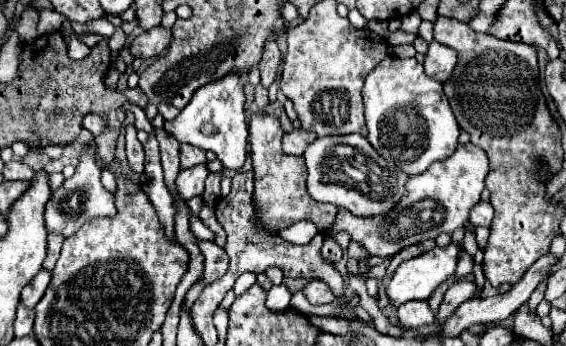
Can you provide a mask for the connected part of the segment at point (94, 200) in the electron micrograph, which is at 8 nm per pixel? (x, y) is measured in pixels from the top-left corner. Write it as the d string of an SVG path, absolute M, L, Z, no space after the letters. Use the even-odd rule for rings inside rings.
M87 149L77 165L77 173L71 179L65 179L65 183L51 193L47 205L45 205L45 225L49 233L71 237L75 235L81 225L93 217L113 217L115 205L113 195L101 185L101 169L97 167L93 159L93 151Z

